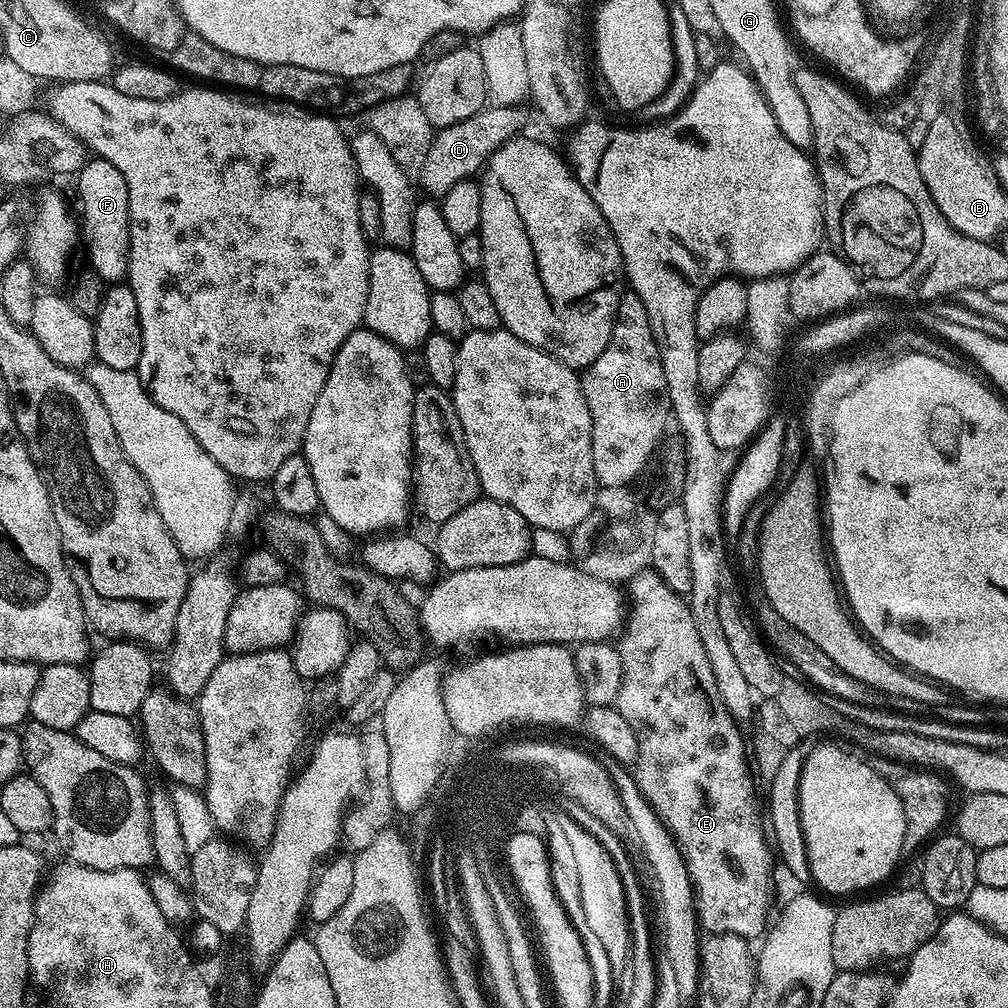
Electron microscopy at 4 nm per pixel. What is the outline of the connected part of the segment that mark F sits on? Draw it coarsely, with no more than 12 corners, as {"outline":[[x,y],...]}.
{"outline":[[110,162],[74,176],[87,267],[128,274],[130,194]]}

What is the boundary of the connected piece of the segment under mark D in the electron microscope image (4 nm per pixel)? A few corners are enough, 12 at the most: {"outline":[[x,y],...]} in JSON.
{"outline":[[487,105],[433,135],[419,191],[443,198],[524,130],[526,108]]}

